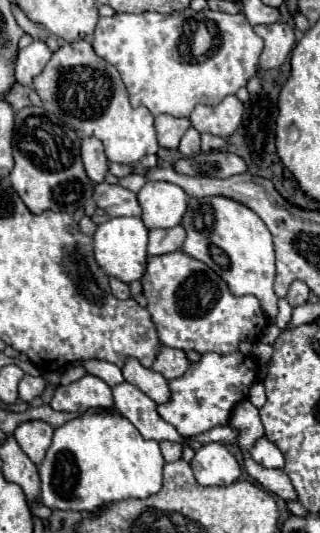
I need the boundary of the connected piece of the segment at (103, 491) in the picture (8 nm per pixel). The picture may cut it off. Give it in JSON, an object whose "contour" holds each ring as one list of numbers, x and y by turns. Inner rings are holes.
{"contour":[[89,410,83,416,55,428,53,442,47,450,43,464,39,466,41,476,41,502,47,508,73,510,73,512,99,512,115,502,129,498,149,498,161,490,165,460,155,440,145,440,139,430,123,416,113,412]]}

